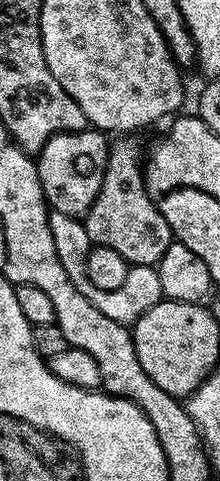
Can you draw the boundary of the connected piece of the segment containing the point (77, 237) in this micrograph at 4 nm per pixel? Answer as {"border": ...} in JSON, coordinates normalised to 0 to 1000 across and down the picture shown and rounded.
{"border":[[[223,439],[218,459],[227,486],[245,486],[245,520],[264,520],[264,536],[300,570],[318,570],[318,586],[336,586],[336,595],[355,595],[355,603],[373,603],[373,611],[391,611],[391,620],[409,620],[409,628],[427,628],[427,636],[445,636],[445,644],[482,653],[482,661],[518,661],[518,669],[600,678],[627,661],[645,661],[645,653],[664,653],[664,644],[682,644],[682,636],[750,622],[736,578],[718,578],[709,559],[686,549],[586,555],[573,586],[536,603],[445,603],[445,595],[427,595],[427,586],[409,586],[391,570],[391,536],[427,509],[391,486],[377,455],[318,445]]]}

